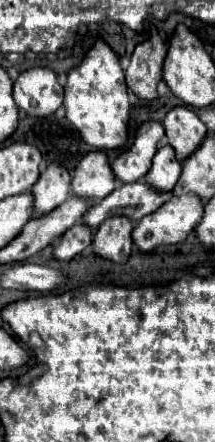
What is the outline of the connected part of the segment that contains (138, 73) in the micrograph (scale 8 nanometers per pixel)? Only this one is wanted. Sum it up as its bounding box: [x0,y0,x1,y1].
[126,25,166,99]

